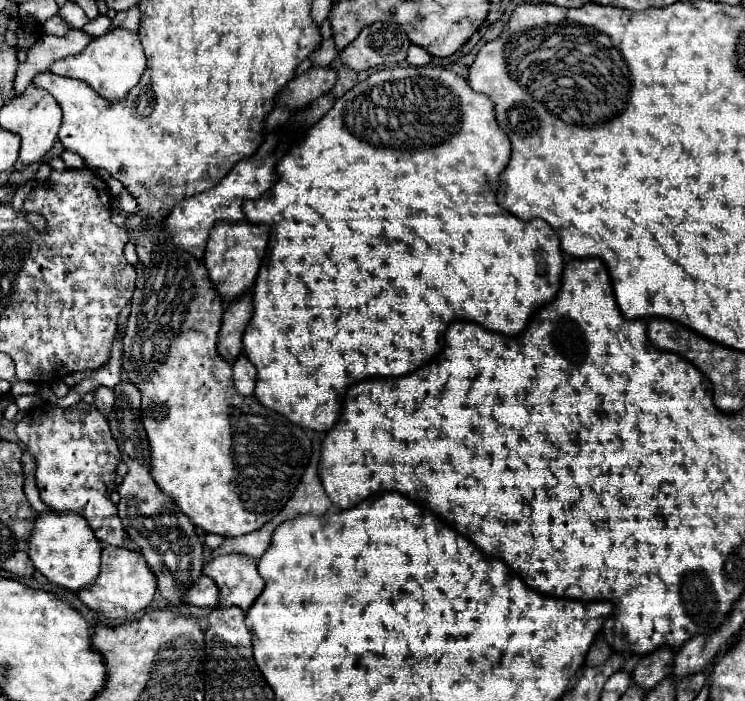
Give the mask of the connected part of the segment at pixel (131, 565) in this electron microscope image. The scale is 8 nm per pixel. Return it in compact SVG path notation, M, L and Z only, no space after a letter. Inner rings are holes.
M104 546L100 574L94 580L94 584L78 590L78 598L82 600L82 604L104 614L106 618L126 618L126 614L136 614L144 610L152 602L154 592L156 592L156 578L140 552Z

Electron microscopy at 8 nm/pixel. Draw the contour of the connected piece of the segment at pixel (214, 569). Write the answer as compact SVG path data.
M242 554L218 556L208 562L202 572L218 586L218 608L238 606L246 612L264 590L264 580L256 570L256 560Z

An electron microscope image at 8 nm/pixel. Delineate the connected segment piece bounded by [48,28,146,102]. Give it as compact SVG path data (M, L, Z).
M112 28L106 34L92 38L92 42L76 56L68 56L64 60L52 62L48 72L64 78L78 78L82 82L88 82L92 90L96 90L102 98L116 102L122 100L130 88L134 88L146 70L146 56L140 44L140 38L136 32L124 30L124 28Z

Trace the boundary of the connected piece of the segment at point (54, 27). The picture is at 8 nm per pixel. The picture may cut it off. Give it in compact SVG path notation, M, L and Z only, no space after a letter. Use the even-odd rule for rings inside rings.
M54 16L46 24L42 24L42 32L52 34L52 36L66 36L68 34L68 24L60 16Z

